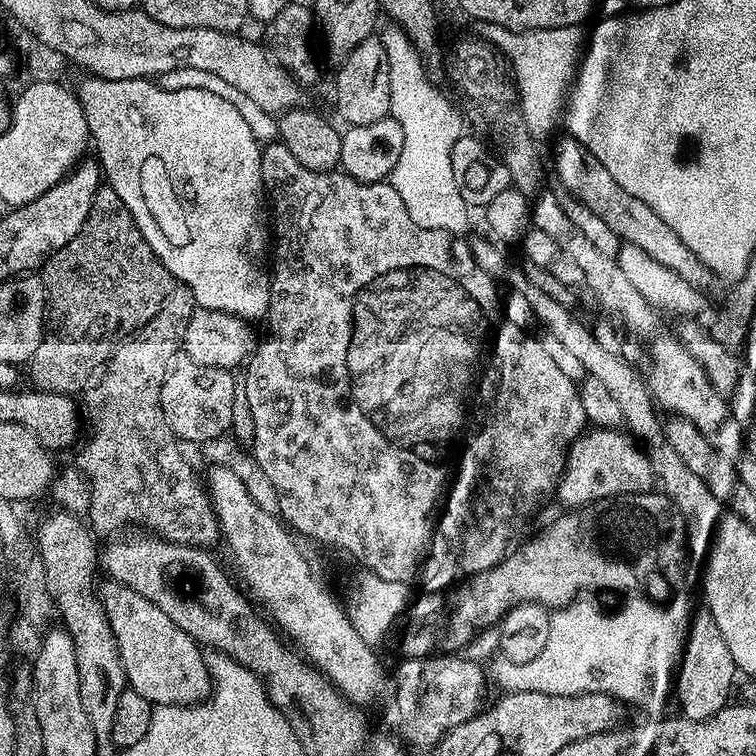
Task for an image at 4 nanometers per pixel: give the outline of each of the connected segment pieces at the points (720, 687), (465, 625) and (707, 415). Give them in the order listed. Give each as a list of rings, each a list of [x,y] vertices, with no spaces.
[[[706,610],[699,612],[689,623],[684,652],[674,680],[674,696],[681,704],[679,711],[692,721],[708,720],[718,710],[727,707],[731,699],[729,689],[735,676],[738,676],[736,663],[722,632]]]
[[[649,490],[646,492],[629,492],[623,496],[614,496],[611,500],[601,500],[595,506],[585,506],[579,510],[568,510],[563,513],[565,516],[560,516],[548,529],[545,530],[541,536],[536,536],[533,540],[525,542],[521,548],[513,547],[501,559],[500,563],[494,565],[493,568],[485,572],[478,572],[475,576],[471,577],[467,582],[460,582],[455,585],[445,595],[443,591],[430,592],[427,594],[420,594],[420,597],[411,601],[410,607],[407,609],[406,617],[408,616],[408,625],[404,628],[404,637],[400,640],[400,648],[404,651],[405,657],[410,656],[431,656],[436,653],[452,654],[460,648],[472,635],[475,634],[479,628],[484,628],[487,624],[495,625],[497,621],[503,617],[504,613],[509,612],[514,606],[519,604],[540,604],[542,607],[549,610],[557,608],[565,608],[566,605],[572,603],[581,594],[592,594],[588,592],[632,592],[628,594],[636,594],[639,588],[644,588],[648,584],[648,579],[651,576],[656,576],[661,572],[670,583],[676,584],[680,580],[680,575],[684,572],[684,552],[686,556],[686,525],[684,517],[681,516],[676,505],[664,495],[660,490]]]
[[[668,332],[654,337],[652,348],[650,344],[650,360],[651,356],[652,369],[646,372],[646,379],[650,394],[657,405],[665,413],[694,422],[702,438],[706,438],[706,442],[710,442],[710,446],[714,446],[718,454],[739,458],[746,452],[746,432],[736,420],[731,403],[716,393],[702,366],[698,366],[698,362],[686,351],[679,339]]]

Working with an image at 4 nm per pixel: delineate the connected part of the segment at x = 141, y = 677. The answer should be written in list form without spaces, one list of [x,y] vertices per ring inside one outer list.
[[[104,578],[99,581],[98,597],[101,606],[105,610],[106,621],[110,624],[114,642],[117,643],[121,665],[124,667],[127,687],[133,688],[142,698],[146,698],[153,706],[161,704],[199,704],[201,700],[207,700],[214,688],[214,679],[208,673],[208,666],[204,662],[205,653],[201,647],[182,631],[174,622],[170,622],[169,616],[158,610],[150,598],[142,598],[134,590],[130,590],[119,580]]]

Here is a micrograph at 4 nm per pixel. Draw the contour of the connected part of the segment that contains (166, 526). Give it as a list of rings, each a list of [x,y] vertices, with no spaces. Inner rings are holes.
[[[177,283],[173,286],[170,294],[166,294],[166,302],[162,302],[162,310],[158,310],[154,318],[116,345],[98,379],[89,383],[82,393],[82,416],[87,431],[89,428],[92,433],[84,444],[78,467],[92,487],[86,520],[97,537],[108,538],[124,530],[119,528],[127,524],[137,524],[140,527],[137,529],[175,544],[212,546],[208,544],[218,540],[216,513],[201,481],[200,484],[196,481],[187,458],[180,453],[181,441],[174,430],[170,430],[170,422],[166,422],[166,414],[162,414],[160,405],[162,382],[168,373],[168,365],[181,351],[186,322],[190,322],[190,314],[194,314],[197,306],[194,294],[186,285]]]

